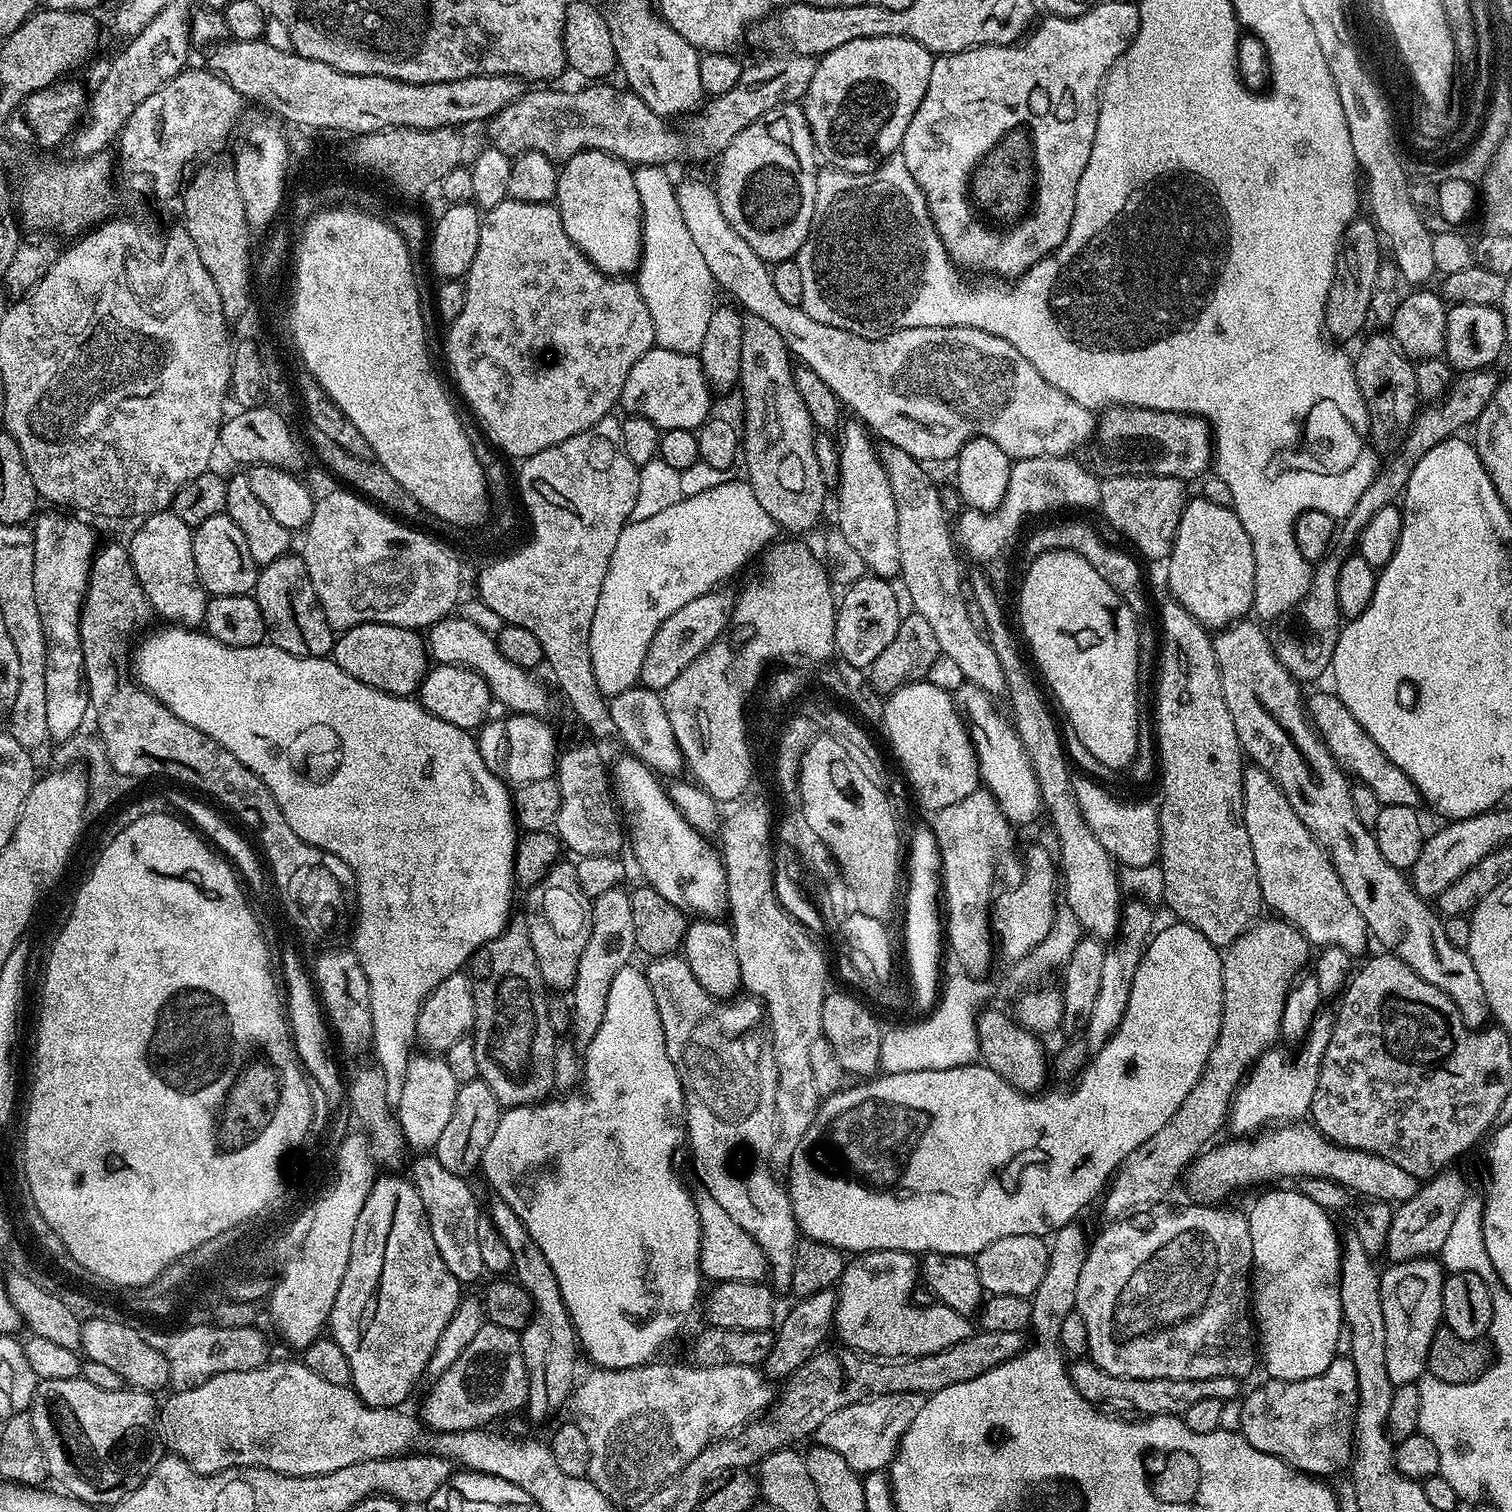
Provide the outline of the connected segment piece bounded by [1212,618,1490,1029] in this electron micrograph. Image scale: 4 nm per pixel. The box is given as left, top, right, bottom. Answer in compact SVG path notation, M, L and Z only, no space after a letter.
M1248 618L1238 620L1235 624L1229 624L1228 627L1219 629L1212 636L1214 658L1218 662L1218 674L1222 678L1222 694L1226 698L1226 706L1230 710L1230 718L1234 718L1234 730L1238 730L1240 746L1245 757L1255 767L1266 770L1266 774L1270 774L1270 778L1274 778L1274 782L1282 790L1282 794L1286 794L1286 802L1290 802L1290 806L1294 806L1294 814L1298 814L1298 818L1302 818L1306 830L1310 830L1313 838L1322 845L1324 853L1330 858L1330 862L1338 874L1338 878L1342 878L1342 886L1346 886L1346 894L1350 894L1350 902L1354 902L1354 906L1358 906L1358 914L1362 914L1362 918L1366 922L1369 933L1374 937L1375 943L1377 940L1384 947L1381 949L1387 950L1402 962L1406 962L1406 966L1410 966L1414 970L1414 974L1418 974L1418 978L1422 978L1426 982L1430 982L1430 986L1442 990L1442 994L1446 994L1450 998L1450 1002L1454 1002L1454 1006L1458 1006L1458 1014L1462 1014L1462 1022L1466 1022L1468 1028L1478 1029L1485 1027L1489 1023L1490 1013L1488 1003L1486 1002L1486 990L1482 990L1482 981L1478 978L1478 970L1474 970L1474 962L1470 959L1465 949L1454 946L1454 942L1450 942L1450 938L1446 938L1444 920L1434 911L1433 905L1425 897L1419 896L1416 889L1412 887L1411 879L1401 869L1390 866L1390 862L1386 862L1386 858L1382 858L1382 850L1378 850L1375 835L1366 826L1362 826L1362 822L1358 822L1358 814L1354 814L1352 784L1349 777L1338 766L1336 759L1330 754L1330 750L1324 745L1324 739L1316 731L1312 721L1308 719L1305 697L1303 695L1300 697L1301 685L1286 670L1286 666L1282 666L1282 662L1278 662L1273 641L1271 639L1268 641L1267 634L1258 625L1251 624L1250 621L1251 619Z

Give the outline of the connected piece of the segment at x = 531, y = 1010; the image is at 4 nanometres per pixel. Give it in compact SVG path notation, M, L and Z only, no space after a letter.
M522 918L509 919L503 932L499 932L497 936L490 942L486 942L476 951L470 961L470 979L472 982L472 993L474 994L474 1006L476 1007L476 1017L472 1023L472 1031L470 1039L474 1046L474 1059L478 1062L478 1070L476 1075L482 1082L486 1082L486 1086L490 1086L490 1090L494 1090L494 1098L498 1098L498 1102L505 1109L517 1108L518 1106L526 1106L527 1104L541 1103L553 1095L555 1078L554 1078L554 1058L555 1050L558 1043L558 1034L550 1026L550 1018L548 1017L548 998L549 993L544 986L544 979L538 970L538 958L534 958L534 946L530 946L530 934L526 922Z

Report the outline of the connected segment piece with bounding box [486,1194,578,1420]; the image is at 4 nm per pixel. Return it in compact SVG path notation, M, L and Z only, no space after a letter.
M498 1194L491 1198L493 1200L488 1204L487 1219L492 1221L494 1230L498 1230L498 1234L502 1234L502 1242L506 1242L506 1247L510 1250L512 1255L511 1275L516 1283L523 1286L526 1294L530 1294L532 1299L532 1316L528 1319L524 1331L520 1333L522 1358L526 1362L526 1374L528 1375L526 1413L528 1412L528 1416L532 1420L544 1420L547 1416L554 1415L563 1404L565 1407L574 1391L572 1379L576 1376L576 1352L578 1356L576 1328L573 1326L570 1314L562 1302L562 1290L558 1290L558 1278L554 1278L554 1270L550 1270L550 1262L546 1262L546 1254L542 1254L538 1242L534 1242L534 1238L530 1238L530 1230L526 1230L526 1226L522 1226L522 1218L518 1218L518 1214L514 1214L512 1207Z

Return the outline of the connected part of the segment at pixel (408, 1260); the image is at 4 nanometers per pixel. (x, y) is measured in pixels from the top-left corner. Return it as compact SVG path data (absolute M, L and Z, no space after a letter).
M380 1174L370 1190L370 1198L366 1198L366 1206L362 1206L362 1214L358 1214L358 1223L354 1226L354 1242L350 1242L350 1262L346 1266L346 1278L342 1278L342 1286L338 1286L338 1298L334 1298L334 1310L330 1321L330 1336L342 1346L342 1354L346 1354L346 1362L350 1362L350 1387L371 1408L394 1408L403 1405L403 1400L412 1392L412 1387L428 1370L428 1363L434 1354L434 1346L438 1346L438 1338L442 1330L446 1330L446 1322L454 1314L454 1310L461 1304L460 1296L462 1284L456 1280L454 1274L446 1268L446 1263L439 1254L434 1242L431 1228L428 1225L427 1212L423 1208L419 1190L415 1188L411 1179L400 1177L400 1174Z

